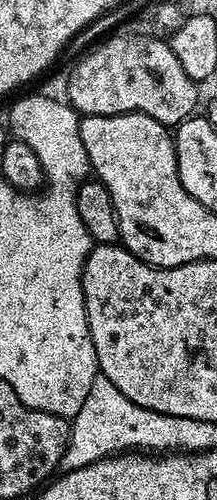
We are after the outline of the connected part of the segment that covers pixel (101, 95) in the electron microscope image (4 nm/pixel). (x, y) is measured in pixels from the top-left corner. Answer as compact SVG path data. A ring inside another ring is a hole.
M121 33L98 41L88 53L76 59L77 67L69 74L69 105L81 116L146 114L170 128L194 117L198 83L193 82L183 64L179 64L168 41L164 37Z

